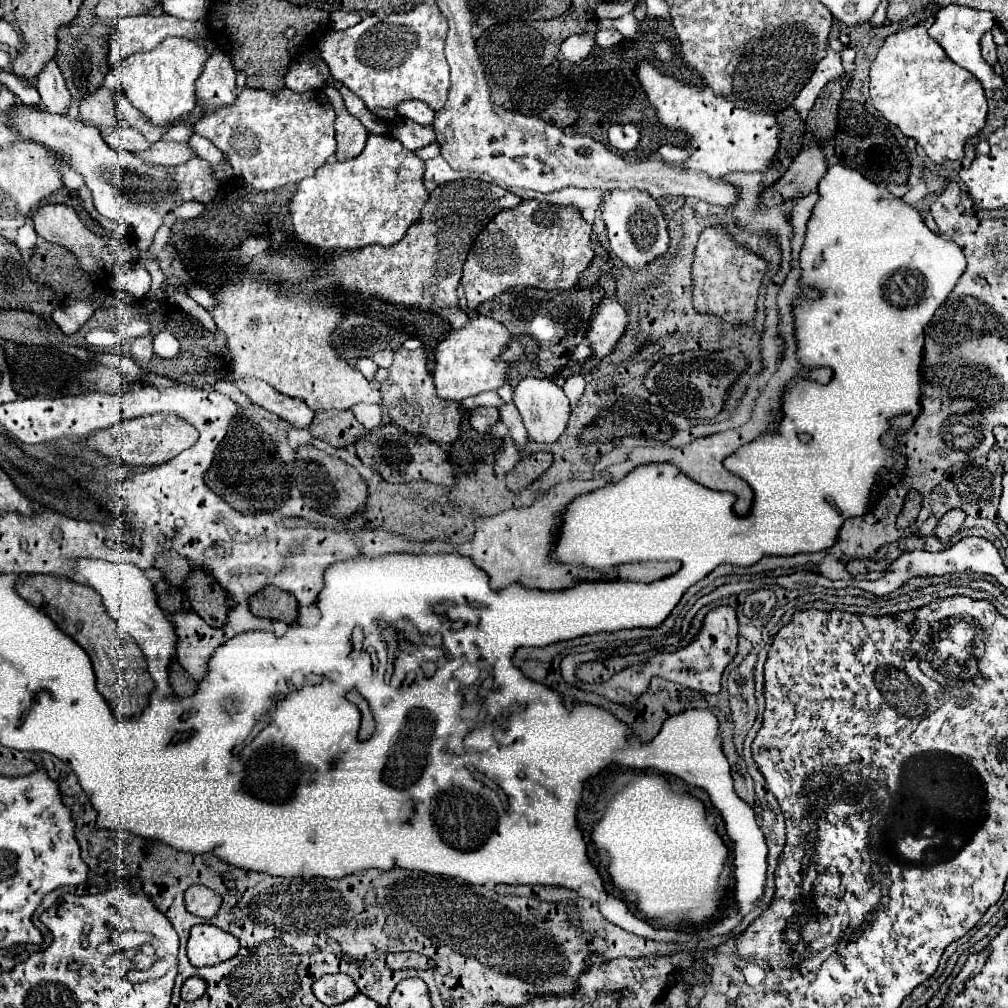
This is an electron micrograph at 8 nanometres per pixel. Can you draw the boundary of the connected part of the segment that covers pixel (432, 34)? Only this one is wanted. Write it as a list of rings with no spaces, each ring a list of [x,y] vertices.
[[[421,3],[409,13],[365,15],[345,31],[327,33],[319,41],[319,51],[335,81],[361,97],[373,115],[393,121],[397,105],[409,99],[419,99],[433,111],[445,105],[451,87],[449,65],[443,53],[447,33],[447,19],[437,5]]]

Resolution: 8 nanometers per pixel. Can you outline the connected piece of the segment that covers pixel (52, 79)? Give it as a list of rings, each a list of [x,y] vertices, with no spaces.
[[[53,59],[45,65],[43,73],[37,77],[35,87],[37,87],[41,101],[49,113],[57,113],[57,115],[69,113],[73,99],[71,99],[67,85],[65,85],[65,79]]]

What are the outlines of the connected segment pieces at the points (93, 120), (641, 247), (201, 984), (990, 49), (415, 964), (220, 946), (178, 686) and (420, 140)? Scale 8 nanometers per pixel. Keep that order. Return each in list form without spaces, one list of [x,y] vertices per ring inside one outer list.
[[[101,87],[95,93],[83,97],[79,101],[79,119],[83,123],[95,125],[95,127],[117,125],[119,121],[117,121],[117,113],[115,113],[113,93],[107,87]]]
[[[611,191],[609,199],[603,201],[603,219],[609,233],[609,243],[613,253],[631,269],[641,269],[651,265],[655,259],[663,257],[669,249],[667,223],[665,217],[649,193],[643,191]]]
[[[189,977],[183,983],[183,987],[181,987],[181,997],[185,1001],[195,1001],[195,999],[199,999],[205,993],[205,989],[207,989],[205,979],[201,979],[201,977]]]
[[[985,33],[985,35],[981,37],[981,51],[983,51],[983,59],[985,59],[987,63],[991,63],[991,65],[997,63],[997,55],[995,55],[997,45],[995,45],[991,33]]]
[[[389,953],[387,967],[393,971],[399,969],[431,969],[431,961],[421,953]]]
[[[205,923],[205,925],[195,925],[191,929],[191,937],[187,943],[187,957],[195,967],[217,965],[221,961],[235,957],[237,951],[239,951],[239,941],[215,925]]]
[[[177,661],[171,663],[169,681],[171,681],[173,691],[175,691],[179,697],[191,697],[191,693],[197,691],[197,681],[195,681],[193,677],[189,677],[189,673],[185,673]]]
[[[399,117],[391,123],[391,135],[405,147],[409,147],[411,151],[421,149],[425,145],[435,143],[435,131],[433,127],[423,127],[411,119]]]

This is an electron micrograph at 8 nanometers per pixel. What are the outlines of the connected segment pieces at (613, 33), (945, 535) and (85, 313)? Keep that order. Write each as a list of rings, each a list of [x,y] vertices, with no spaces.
[[[599,29],[597,31],[597,45],[599,47],[613,47],[621,41],[621,33],[617,29]]]
[[[951,509],[951,511],[945,513],[943,519],[939,521],[939,527],[937,527],[935,535],[939,537],[939,541],[941,541],[943,545],[947,545],[949,539],[961,529],[963,521],[965,521],[965,513],[961,513],[961,509]]]
[[[83,299],[83,301],[75,301],[67,307],[57,307],[55,313],[51,315],[51,319],[57,323],[57,327],[65,333],[65,335],[73,335],[77,329],[81,329],[87,319],[95,313],[93,301],[91,299]]]

